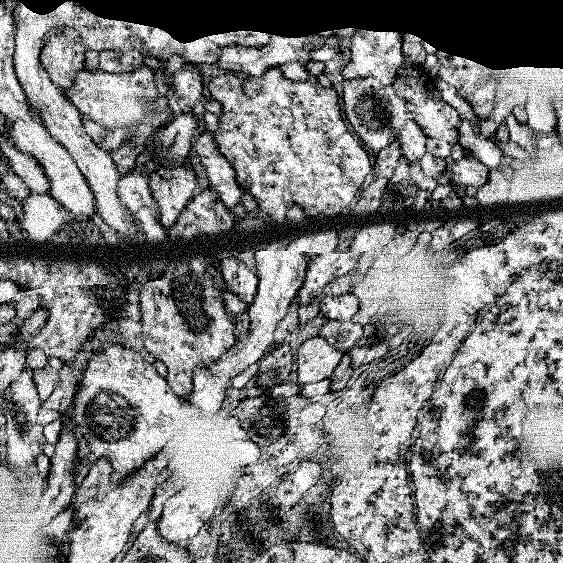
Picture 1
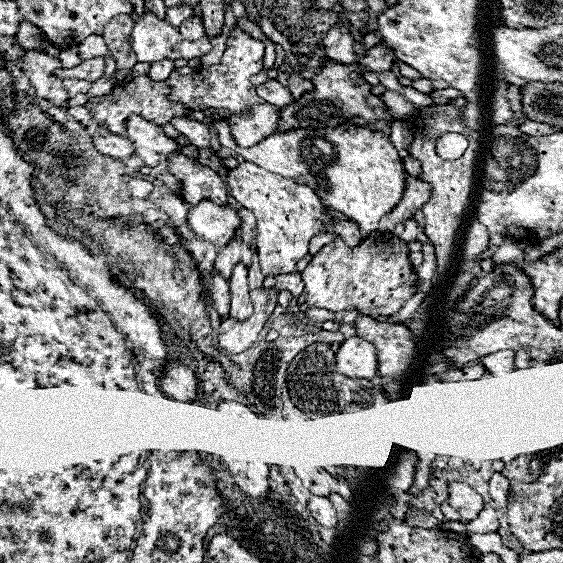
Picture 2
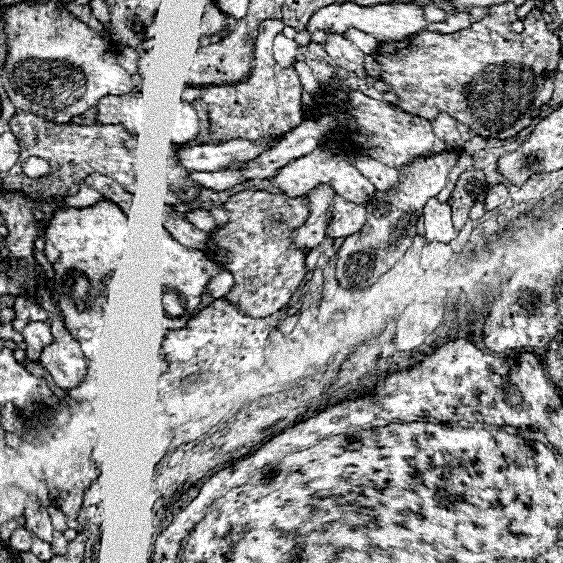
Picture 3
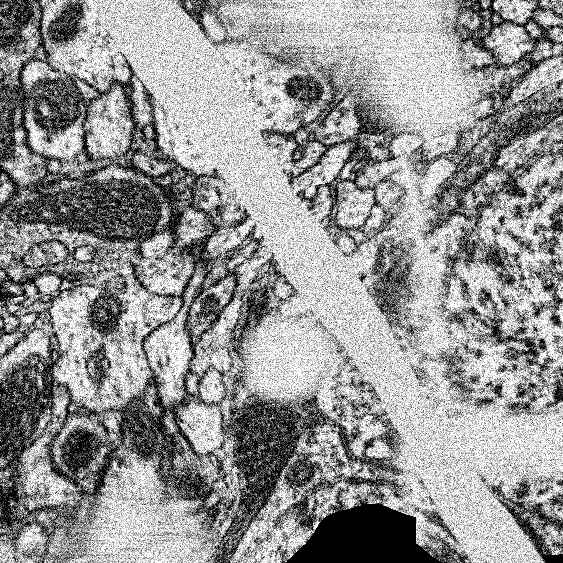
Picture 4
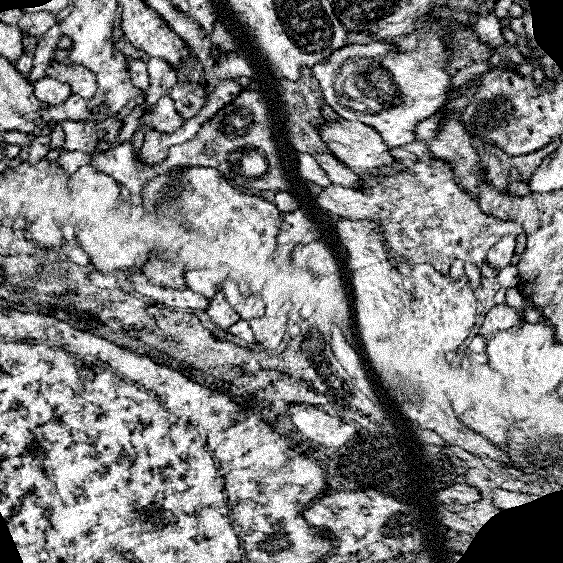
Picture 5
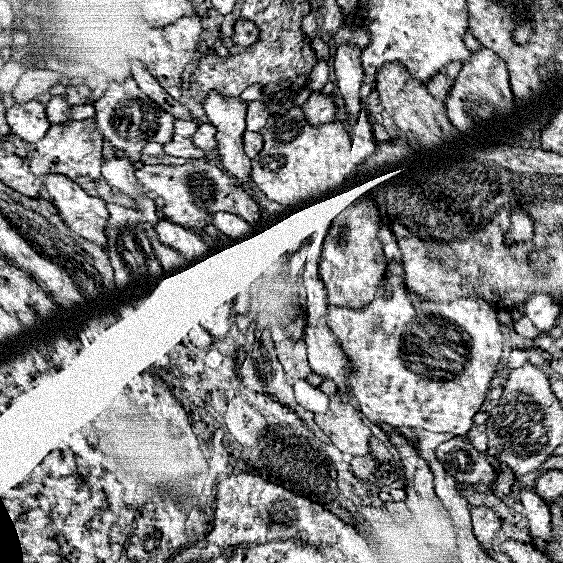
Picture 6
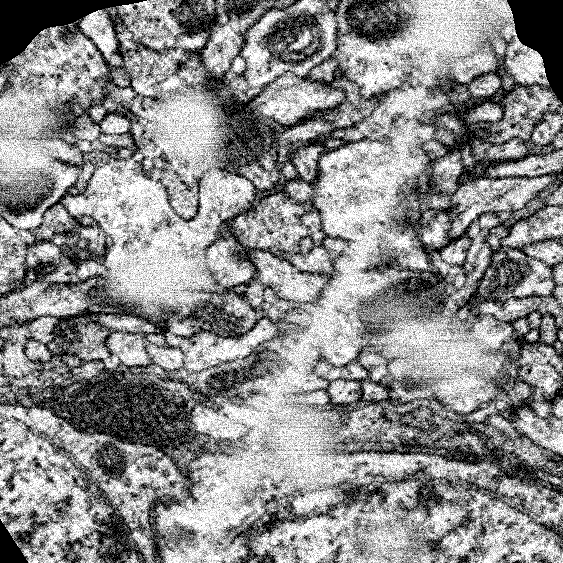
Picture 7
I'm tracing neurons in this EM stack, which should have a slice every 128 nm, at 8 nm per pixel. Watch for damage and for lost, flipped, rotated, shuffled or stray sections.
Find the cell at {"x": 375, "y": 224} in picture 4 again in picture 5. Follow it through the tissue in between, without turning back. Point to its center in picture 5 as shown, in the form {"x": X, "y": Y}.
{"x": 240, "y": 329}

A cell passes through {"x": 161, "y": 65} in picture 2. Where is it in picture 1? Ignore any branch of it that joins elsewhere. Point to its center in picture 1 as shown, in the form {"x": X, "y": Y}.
{"x": 430, "y": 166}

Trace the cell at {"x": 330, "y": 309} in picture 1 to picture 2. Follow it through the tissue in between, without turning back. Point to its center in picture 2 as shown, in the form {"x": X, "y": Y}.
{"x": 219, "y": 223}

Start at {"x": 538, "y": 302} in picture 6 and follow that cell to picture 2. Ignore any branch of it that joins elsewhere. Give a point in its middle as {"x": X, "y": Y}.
{"x": 501, "y": 363}

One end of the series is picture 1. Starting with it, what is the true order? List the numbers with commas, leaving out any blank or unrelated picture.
1, 6, 4, 7, 5, 3, 2

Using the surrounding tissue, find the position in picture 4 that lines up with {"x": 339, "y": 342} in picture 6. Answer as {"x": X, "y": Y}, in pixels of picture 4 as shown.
{"x": 165, "y": 320}

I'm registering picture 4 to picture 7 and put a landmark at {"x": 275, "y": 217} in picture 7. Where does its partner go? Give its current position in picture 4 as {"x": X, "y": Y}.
{"x": 206, "y": 213}

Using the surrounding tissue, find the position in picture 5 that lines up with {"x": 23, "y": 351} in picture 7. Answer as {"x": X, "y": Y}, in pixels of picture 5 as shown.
{"x": 490, "y": 499}

